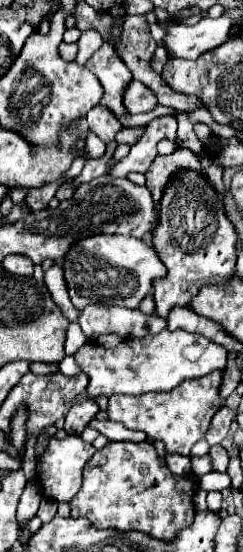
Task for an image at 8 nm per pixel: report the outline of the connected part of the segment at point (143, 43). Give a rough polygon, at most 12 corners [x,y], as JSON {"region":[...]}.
{"region":[[125,16],[115,50],[157,102],[193,112],[197,98],[175,92],[151,68],[157,42],[143,16]]}

